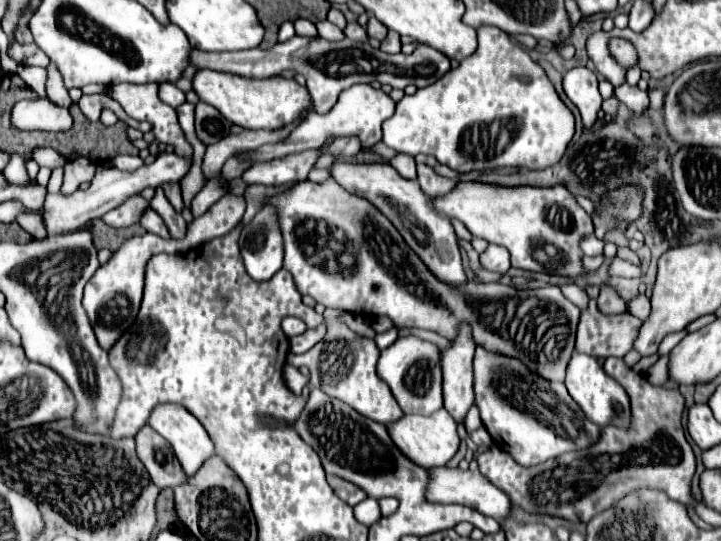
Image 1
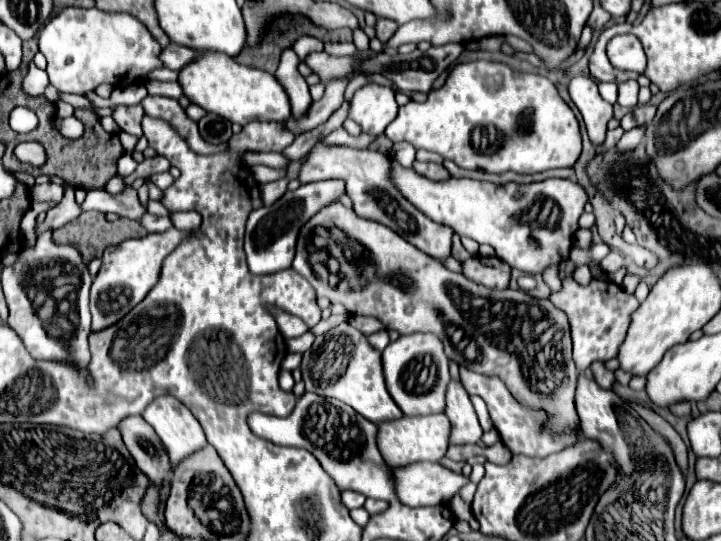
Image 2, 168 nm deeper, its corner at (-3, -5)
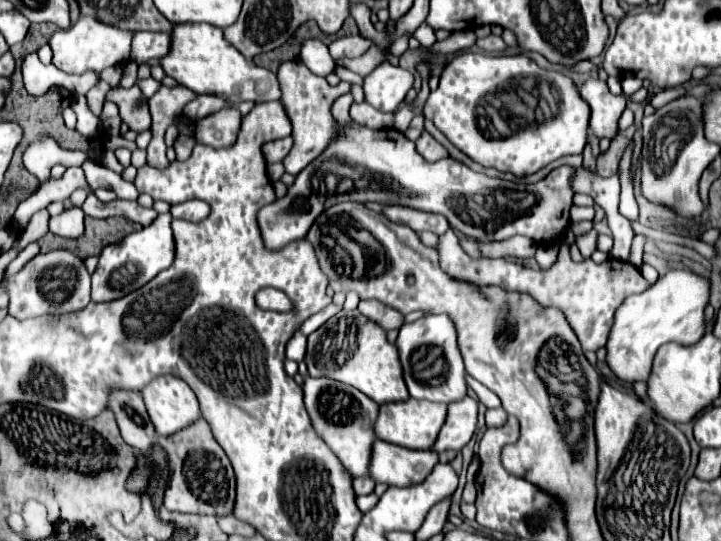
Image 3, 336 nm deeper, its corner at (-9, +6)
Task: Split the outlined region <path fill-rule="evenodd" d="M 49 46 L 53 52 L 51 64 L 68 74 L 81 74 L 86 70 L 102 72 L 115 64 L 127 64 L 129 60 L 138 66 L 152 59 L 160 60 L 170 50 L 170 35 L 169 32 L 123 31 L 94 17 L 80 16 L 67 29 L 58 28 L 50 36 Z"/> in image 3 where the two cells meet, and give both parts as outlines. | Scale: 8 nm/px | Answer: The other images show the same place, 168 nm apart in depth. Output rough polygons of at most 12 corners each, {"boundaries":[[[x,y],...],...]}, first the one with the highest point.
{"boundaries":[[[80,16],[50,36],[68,74],[127,64],[134,32]],[[136,31],[129,60],[139,66],[169,50],[169,32]]]}

